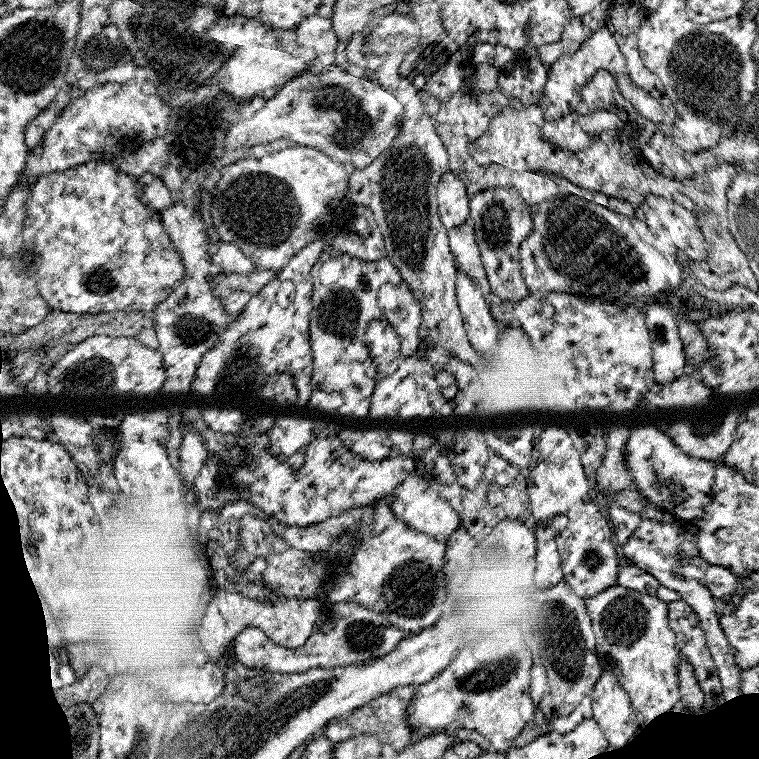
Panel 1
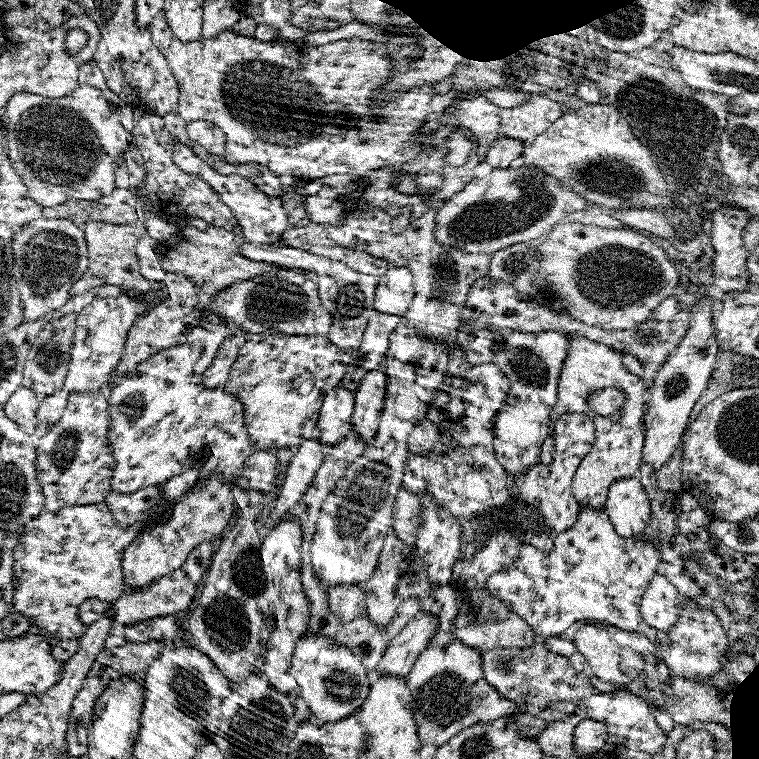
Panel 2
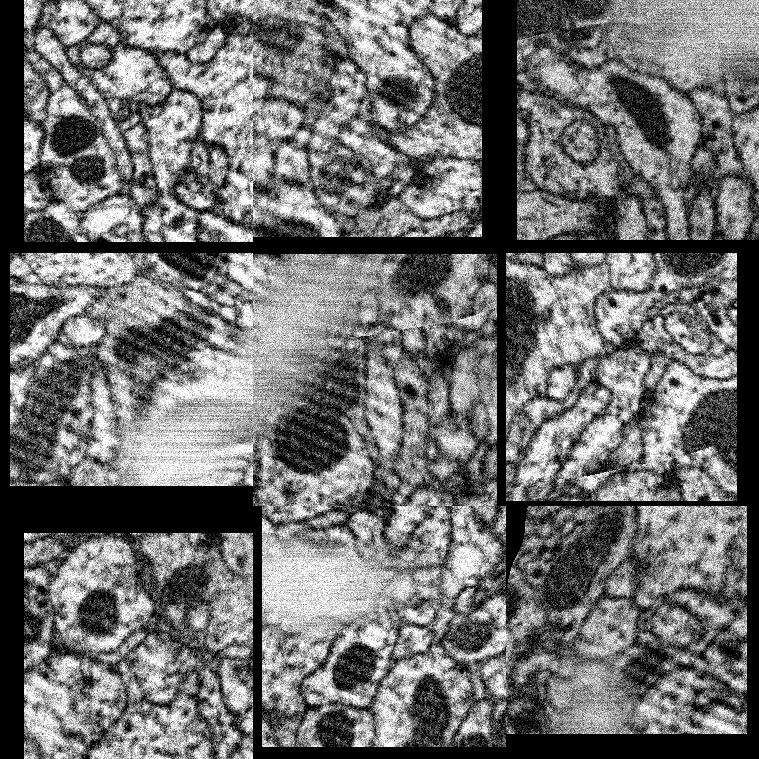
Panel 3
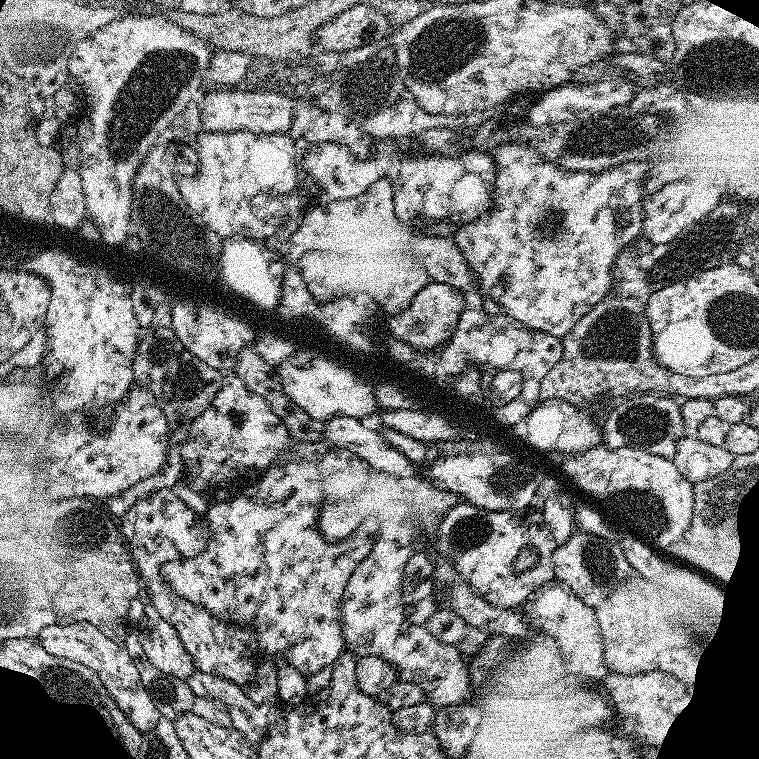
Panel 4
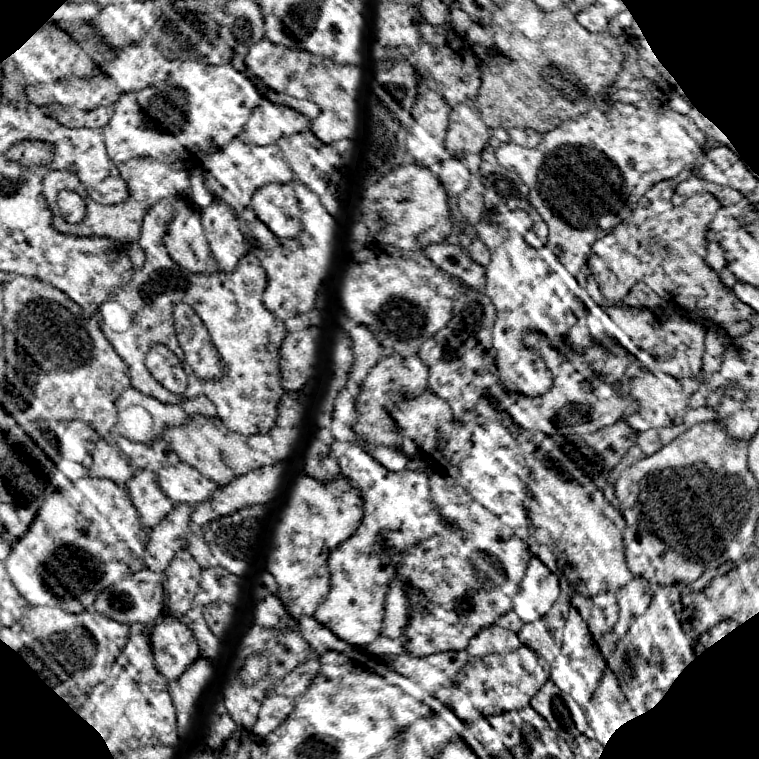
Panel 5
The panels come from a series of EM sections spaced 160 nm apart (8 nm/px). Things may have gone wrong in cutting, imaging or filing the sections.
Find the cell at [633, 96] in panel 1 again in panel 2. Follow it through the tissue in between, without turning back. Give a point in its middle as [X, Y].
[261, 216]

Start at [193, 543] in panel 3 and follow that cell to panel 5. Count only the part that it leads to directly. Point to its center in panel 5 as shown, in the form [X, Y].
[585, 538]

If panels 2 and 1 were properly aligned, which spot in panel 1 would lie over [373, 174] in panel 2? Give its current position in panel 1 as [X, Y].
[452, 45]

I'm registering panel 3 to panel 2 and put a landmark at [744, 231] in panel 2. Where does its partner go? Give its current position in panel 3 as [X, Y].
[94, 472]

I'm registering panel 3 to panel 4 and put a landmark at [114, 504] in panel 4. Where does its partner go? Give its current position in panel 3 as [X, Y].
[156, 609]

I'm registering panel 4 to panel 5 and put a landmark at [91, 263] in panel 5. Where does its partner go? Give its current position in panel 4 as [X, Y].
[545, 293]

